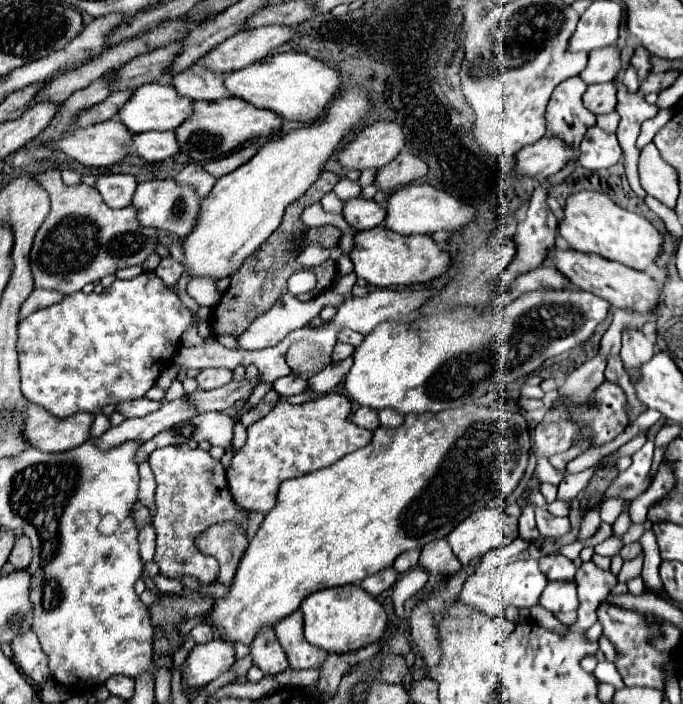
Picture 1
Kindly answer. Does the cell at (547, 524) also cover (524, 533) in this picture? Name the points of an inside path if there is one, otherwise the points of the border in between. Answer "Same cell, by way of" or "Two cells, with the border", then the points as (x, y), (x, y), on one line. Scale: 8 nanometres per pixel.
Two cells, with the border (535, 506), (533, 514), (535, 516), (535, 522), (538, 531), (540, 532), (541, 538)

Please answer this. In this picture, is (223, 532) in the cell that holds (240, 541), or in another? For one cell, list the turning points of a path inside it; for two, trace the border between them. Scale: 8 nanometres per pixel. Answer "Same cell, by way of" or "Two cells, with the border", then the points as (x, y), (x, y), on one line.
Same cell, by way of (232, 538)

